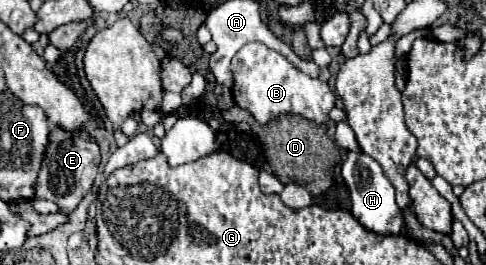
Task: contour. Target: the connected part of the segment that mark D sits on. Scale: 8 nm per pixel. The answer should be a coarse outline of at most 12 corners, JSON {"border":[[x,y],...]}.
{"border":[[237,105],[229,123],[245,121],[265,147],[281,183],[332,186],[342,158],[335,123],[281,115],[267,125]]}

